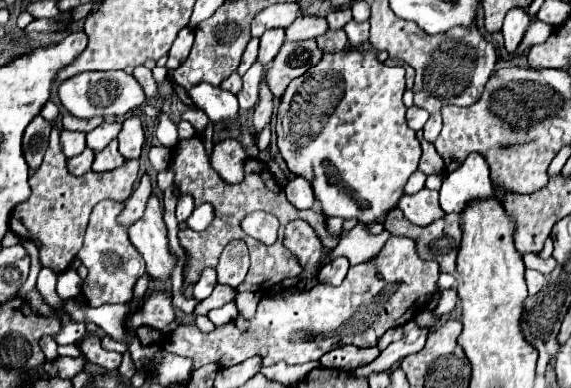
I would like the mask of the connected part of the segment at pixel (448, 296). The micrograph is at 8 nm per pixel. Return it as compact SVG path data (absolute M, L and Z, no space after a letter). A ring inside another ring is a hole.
M447 288L447 290L443 290L443 300L439 300L439 306L433 312L435 314L447 314L449 310L455 308L455 302L457 302L457 290ZM439 308L443 308L443 310L439 310Z

